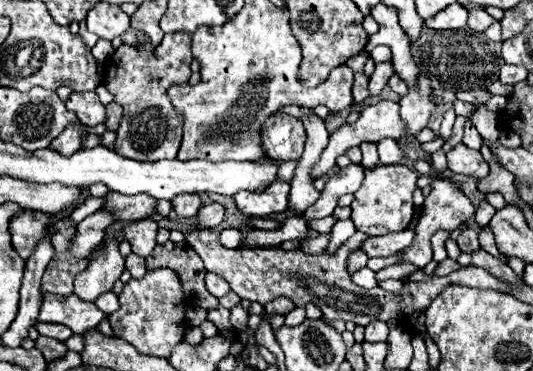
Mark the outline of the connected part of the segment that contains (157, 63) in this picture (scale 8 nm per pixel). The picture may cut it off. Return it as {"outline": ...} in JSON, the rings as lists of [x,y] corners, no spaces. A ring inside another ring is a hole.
{"outline":[[[168,33],[164,35],[162,43],[154,49],[154,51],[140,51],[132,45],[122,43],[114,55],[108,61],[116,61],[110,63],[106,67],[104,73],[104,87],[114,95],[114,103],[124,107],[124,115],[122,115],[122,123],[120,129],[116,131],[116,143],[114,143],[114,151],[120,153],[122,157],[128,159],[144,159],[144,161],[158,161],[158,159],[176,159],[180,141],[182,141],[182,125],[184,119],[180,115],[180,111],[174,109],[174,105],[170,103],[166,91],[170,85],[176,83],[188,83],[190,79],[190,63],[192,63],[192,35],[188,33]]]}

